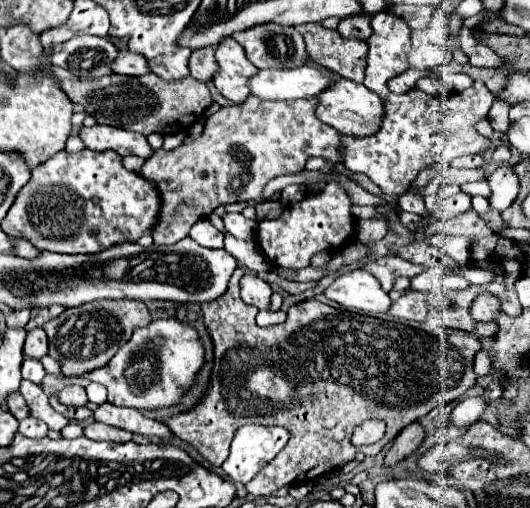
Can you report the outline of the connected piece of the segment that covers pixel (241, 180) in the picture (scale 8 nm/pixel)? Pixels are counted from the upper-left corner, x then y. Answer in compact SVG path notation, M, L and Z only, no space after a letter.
M249 96L243 104L227 106L207 118L203 134L175 150L155 150L143 164L141 176L159 184L163 202L157 228L151 238L155 244L175 244L189 236L195 222L207 218L215 208L259 200L263 186L277 176L297 174L307 160L321 156L333 164L341 162L341 134L321 122L315 114L317 96L301 100L261 100Z

